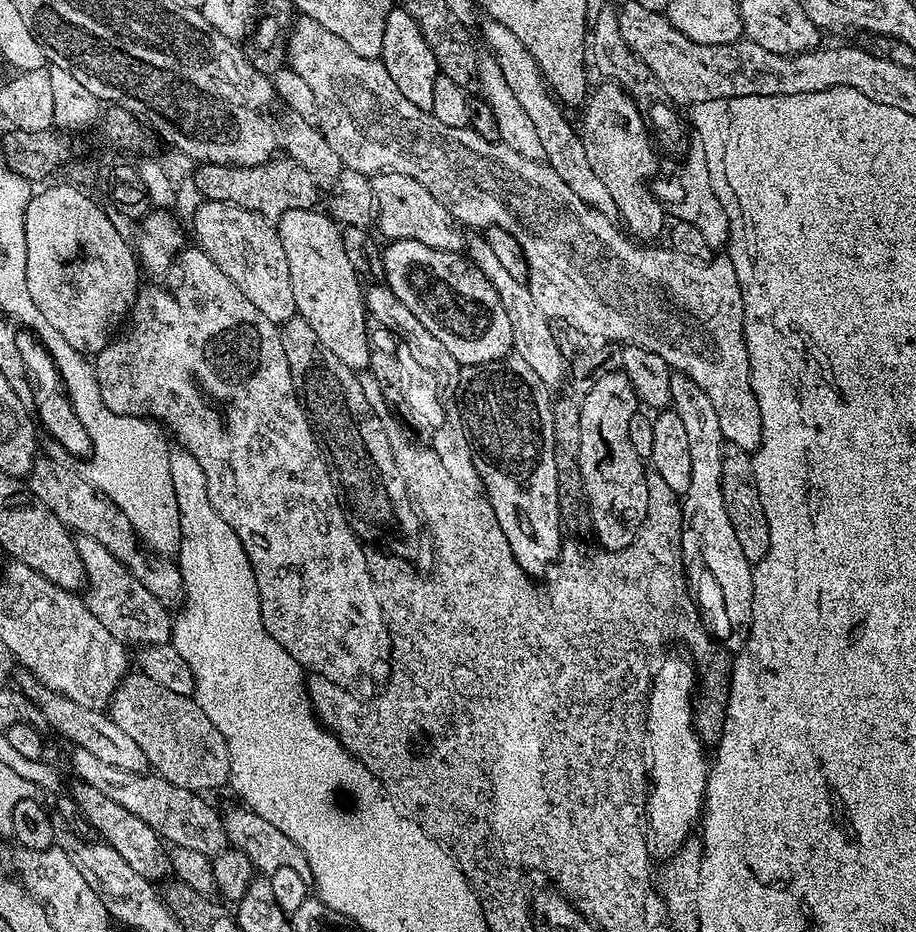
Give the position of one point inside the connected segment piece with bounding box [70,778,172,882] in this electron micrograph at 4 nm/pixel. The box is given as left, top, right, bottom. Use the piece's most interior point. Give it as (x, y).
(146, 852)

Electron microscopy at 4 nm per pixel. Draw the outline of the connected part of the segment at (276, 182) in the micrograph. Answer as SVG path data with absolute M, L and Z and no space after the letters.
M273 158L253 168L233 164L200 164L197 169L196 188L203 199L242 206L259 216L267 216L273 222L286 214L286 210L316 208L318 204L316 180L306 170L302 170L298 162L287 158Z

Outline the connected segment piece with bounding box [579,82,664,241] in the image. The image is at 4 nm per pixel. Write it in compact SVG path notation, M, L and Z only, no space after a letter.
M600 82L587 97L582 111L584 128L581 127L579 133L585 144L587 161L614 198L618 217L624 220L627 235L637 241L654 239L664 228L664 208L648 185L648 179L656 168L656 156L648 141L645 117L644 120L640 117L641 109L619 84Z

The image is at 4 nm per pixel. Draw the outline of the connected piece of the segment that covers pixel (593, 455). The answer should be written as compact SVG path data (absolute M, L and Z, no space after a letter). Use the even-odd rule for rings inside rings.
M604 370L593 379L583 393L584 401L578 404L581 416L581 449L578 466L585 480L585 494L592 511L592 531L600 539L599 547L610 552L620 552L634 542L648 513L648 472L645 461L630 446L626 430L638 415L636 391L623 370ZM604 424L620 428L620 432L604 432Z

